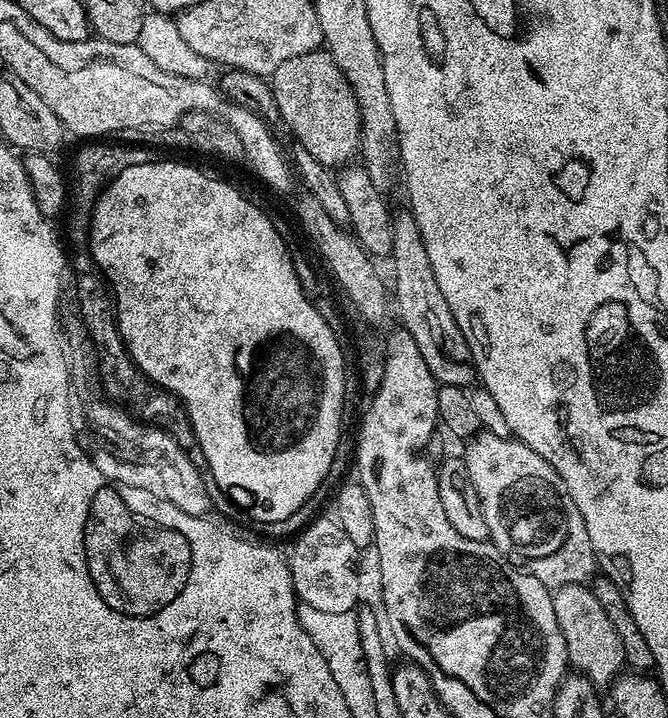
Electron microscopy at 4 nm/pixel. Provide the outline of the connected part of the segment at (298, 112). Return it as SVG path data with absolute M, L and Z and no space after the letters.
M327 50L286 58L270 77L272 97L279 119L296 135L295 143L310 150L318 162L336 170L357 159L360 150L360 107L350 82Z

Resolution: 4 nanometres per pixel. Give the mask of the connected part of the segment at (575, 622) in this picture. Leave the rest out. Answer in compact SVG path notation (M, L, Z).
M567 584L552 592L552 601L554 618L558 618L562 638L566 638L569 665L593 686L611 685L626 664L622 638L618 638L618 630L614 630L610 618L606 618L606 610L602 610L598 598L594 598L591 587Z

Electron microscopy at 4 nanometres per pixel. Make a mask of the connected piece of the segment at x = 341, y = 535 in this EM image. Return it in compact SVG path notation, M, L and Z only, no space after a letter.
M317 517L297 535L292 556L289 555L292 585L297 599L314 610L330 614L352 612L358 605L360 578L356 568L360 550L333 517Z

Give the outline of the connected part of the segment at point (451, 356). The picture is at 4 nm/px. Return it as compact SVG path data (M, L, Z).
M411 211L396 212L392 217L394 230L394 246L390 263L392 263L392 276L396 279L394 284L394 312L400 315L399 323L414 338L418 350L422 350L422 358L426 358L426 366L430 366L430 374L441 385L462 387L467 389L471 380L477 379L476 370L472 366L472 351L458 326L454 322L454 314L450 314L450 305L438 286L438 278L434 278L434 266L430 266L430 254L426 254L426 246L422 242L422 234L418 230L418 222L413 218Z

